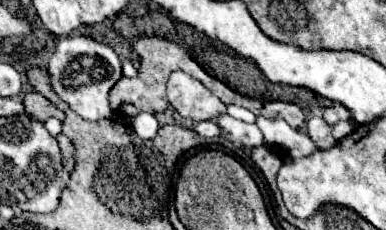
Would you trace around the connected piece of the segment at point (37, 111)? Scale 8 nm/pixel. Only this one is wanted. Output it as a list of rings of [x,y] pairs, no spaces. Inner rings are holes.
[[[37,90],[27,92],[23,104],[25,104],[25,110],[27,110],[31,116],[39,118],[41,122],[45,122],[49,116],[55,116],[55,118],[59,118],[59,120],[65,118],[65,114],[63,114],[53,102],[49,102],[45,96],[41,96]]]

